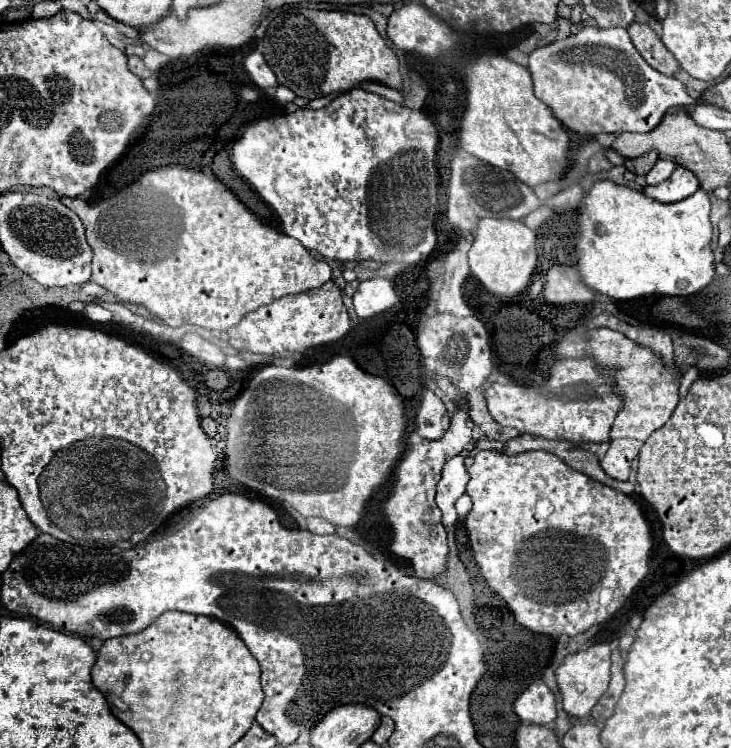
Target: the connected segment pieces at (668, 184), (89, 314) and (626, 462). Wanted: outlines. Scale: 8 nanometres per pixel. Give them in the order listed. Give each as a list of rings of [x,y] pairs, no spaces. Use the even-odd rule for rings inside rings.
[[[676,166],[676,170],[672,172],[668,180],[656,186],[646,186],[644,190],[648,192],[650,198],[668,204],[668,202],[678,202],[678,200],[684,200],[686,196],[692,196],[698,188],[700,184],[696,176],[690,174],[684,166]]]
[[[88,304],[86,310],[84,310],[84,316],[90,322],[110,322],[112,320],[112,314],[108,310],[104,310],[102,306],[98,306],[98,304]]]
[[[634,438],[612,440],[606,456],[600,460],[602,470],[608,476],[612,476],[614,480],[626,482],[630,476],[630,470],[632,470],[632,462],[638,456],[640,448],[642,448],[642,442],[634,440]]]

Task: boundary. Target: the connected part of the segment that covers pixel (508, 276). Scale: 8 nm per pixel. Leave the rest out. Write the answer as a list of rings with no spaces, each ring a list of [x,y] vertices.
[[[486,218],[478,222],[476,238],[468,252],[468,262],[472,274],[490,294],[502,298],[512,298],[520,294],[530,284],[532,272],[536,268],[536,258],[536,234],[520,220]]]

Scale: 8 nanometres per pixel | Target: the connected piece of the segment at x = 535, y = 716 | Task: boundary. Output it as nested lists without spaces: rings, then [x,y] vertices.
[[[536,680],[516,698],[514,712],[522,722],[546,726],[556,720],[556,698],[542,680]]]

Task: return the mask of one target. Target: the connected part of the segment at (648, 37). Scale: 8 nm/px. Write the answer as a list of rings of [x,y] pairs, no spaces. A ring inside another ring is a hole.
[[[632,22],[628,26],[628,32],[630,32],[630,38],[636,44],[638,52],[652,68],[656,68],[658,72],[662,72],[666,76],[674,76],[674,72],[680,68],[680,64],[672,58],[668,48],[662,44],[660,36],[648,24]]]

